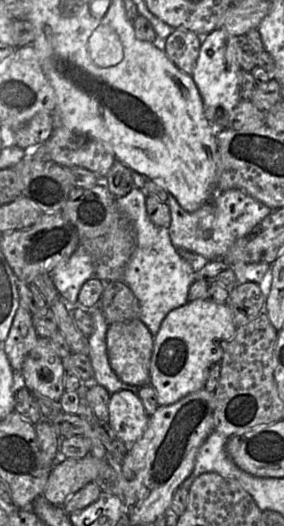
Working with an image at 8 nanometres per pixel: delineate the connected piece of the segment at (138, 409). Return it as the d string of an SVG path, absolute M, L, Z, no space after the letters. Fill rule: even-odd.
M122 390L111 394L108 423L128 450L143 436L148 422L149 415L137 393Z

